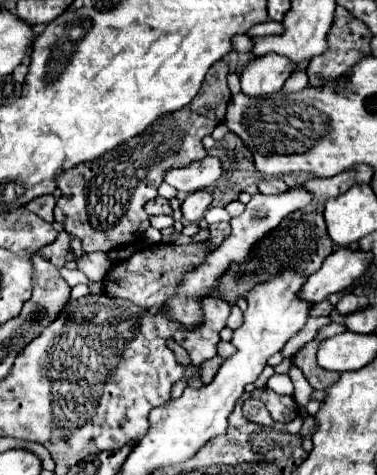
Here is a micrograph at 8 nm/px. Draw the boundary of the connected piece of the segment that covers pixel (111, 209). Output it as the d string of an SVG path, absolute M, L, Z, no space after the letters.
M220 60L220 64L214 64L208 70L200 96L196 96L188 108L160 116L160 120L150 124L140 136L134 136L112 152L106 152L98 160L78 164L76 168L64 170L56 176L56 186L62 190L62 198L56 204L58 210L54 210L54 216L66 232L82 240L82 250L86 254L98 250L108 252L116 246L138 242L150 226L150 216L146 214L144 204L158 196L164 172L168 168L188 166L206 156L202 138L212 134L214 126L224 120L224 112L232 96L226 86L226 74L228 66Z

